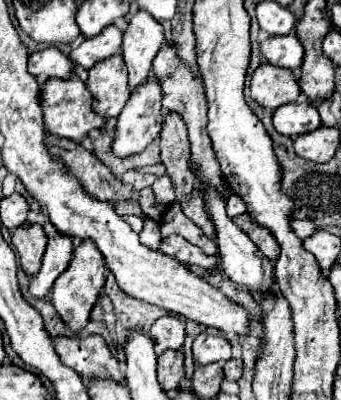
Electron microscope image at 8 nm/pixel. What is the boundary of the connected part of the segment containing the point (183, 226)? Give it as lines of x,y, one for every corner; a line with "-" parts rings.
173,202
167,212
161,218
161,236
167,238
171,234
181,234
185,240
189,240
191,244
199,246
205,254
217,254
217,244
213,240
209,240
203,230
199,226
195,226
179,208
177,202

